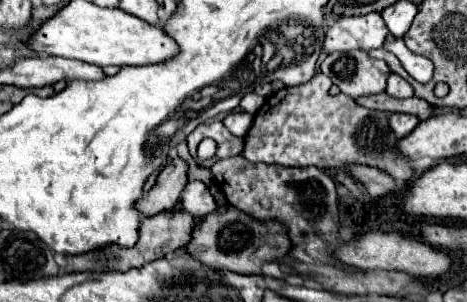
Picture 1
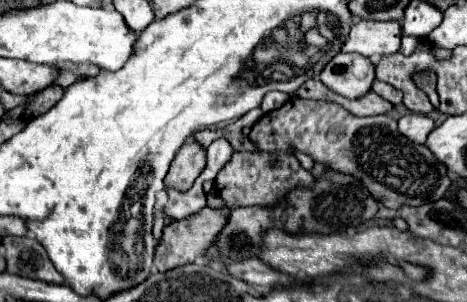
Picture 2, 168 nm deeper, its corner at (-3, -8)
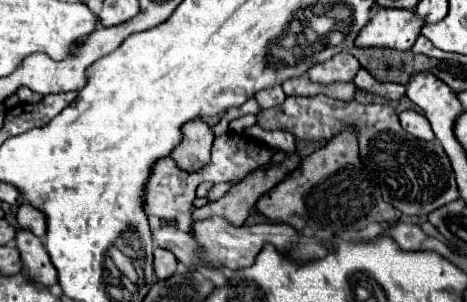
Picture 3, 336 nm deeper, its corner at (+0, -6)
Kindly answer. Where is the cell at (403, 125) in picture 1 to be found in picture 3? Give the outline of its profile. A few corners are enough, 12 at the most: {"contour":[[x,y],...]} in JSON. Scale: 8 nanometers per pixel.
{"contour":[[415,110],[399,114],[401,126],[415,138],[435,140],[431,124]]}

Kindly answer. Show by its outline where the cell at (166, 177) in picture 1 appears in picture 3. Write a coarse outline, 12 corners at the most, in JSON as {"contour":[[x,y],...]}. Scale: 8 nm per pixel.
{"contour":[[185,122],[171,158],[195,172],[209,162],[213,128]]}

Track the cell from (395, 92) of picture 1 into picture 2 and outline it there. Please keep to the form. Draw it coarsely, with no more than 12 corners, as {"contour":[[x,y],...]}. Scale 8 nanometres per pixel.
{"contour":[[380,80],[374,82],[372,92],[392,104],[402,104],[404,94]]}

